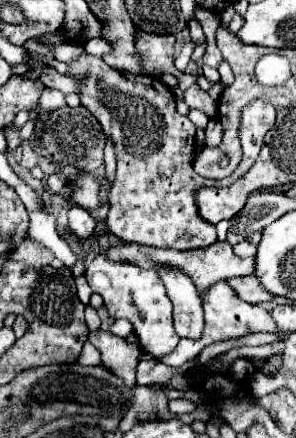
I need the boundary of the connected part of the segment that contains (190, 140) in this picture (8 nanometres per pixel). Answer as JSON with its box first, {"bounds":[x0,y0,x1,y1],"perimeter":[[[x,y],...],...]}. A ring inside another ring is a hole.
{"bounds":[65,52,275,250],"perimeter":[[[87,52],[67,62],[65,76],[79,82],[81,106],[99,120],[105,136],[115,146],[117,176],[109,192],[109,232],[125,242],[173,250],[195,250],[217,242],[215,226],[197,214],[195,192],[203,186],[229,186],[253,166],[263,146],[263,136],[275,124],[275,108],[265,100],[253,100],[241,110],[239,142],[243,160],[231,176],[209,180],[193,170],[195,124],[175,110],[175,96],[159,78],[109,68],[99,56],[89,56]]]}

